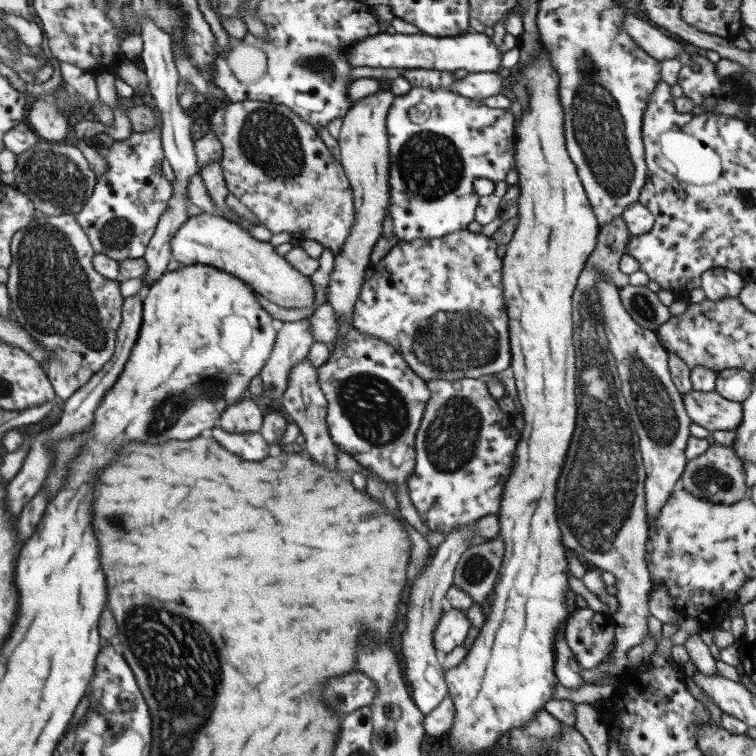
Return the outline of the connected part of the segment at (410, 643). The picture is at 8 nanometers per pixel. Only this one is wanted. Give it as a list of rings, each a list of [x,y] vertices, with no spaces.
[[[496,514],[480,517],[474,523],[454,527],[452,531],[446,533],[444,541],[433,550],[428,568],[424,574],[416,580],[408,604],[408,614],[406,615],[406,629],[402,633],[402,652],[405,658],[406,678],[412,686],[412,696],[414,704],[426,716],[432,712],[449,694],[448,685],[444,678],[444,668],[438,652],[433,644],[433,634],[437,624],[447,606],[446,594],[454,582],[454,569],[460,560],[461,554],[476,540],[476,538],[494,538],[499,534],[500,518]]]

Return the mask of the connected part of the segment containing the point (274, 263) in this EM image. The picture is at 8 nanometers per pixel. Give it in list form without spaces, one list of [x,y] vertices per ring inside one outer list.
[[[205,212],[192,215],[178,228],[170,245],[173,258],[182,265],[214,266],[244,280],[255,292],[264,295],[274,304],[284,308],[304,308],[314,303],[316,291],[310,277],[293,268],[276,252],[272,244],[250,236],[246,229],[234,221]]]

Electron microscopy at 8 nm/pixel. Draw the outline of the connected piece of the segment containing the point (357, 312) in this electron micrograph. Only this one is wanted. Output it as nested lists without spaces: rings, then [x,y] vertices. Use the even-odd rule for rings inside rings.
[[[458,230],[440,238],[414,239],[405,241],[399,239],[391,250],[377,263],[372,264],[364,273],[364,281],[358,293],[358,301],[354,305],[353,327],[375,338],[380,338],[393,348],[406,360],[408,367],[422,380],[426,379],[462,379],[462,378],[486,378],[497,374],[511,366],[509,336],[506,333],[508,323],[508,307],[504,301],[504,287],[502,287],[502,259],[496,255],[498,244],[492,237],[466,230]]]

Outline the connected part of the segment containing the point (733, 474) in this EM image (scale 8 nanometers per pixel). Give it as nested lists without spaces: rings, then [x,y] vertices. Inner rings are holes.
[[[715,442],[704,454],[688,461],[685,472],[678,483],[696,497],[713,503],[736,504],[738,500],[744,500],[749,495],[745,485],[745,470],[741,462],[738,462],[733,448],[722,443]]]

